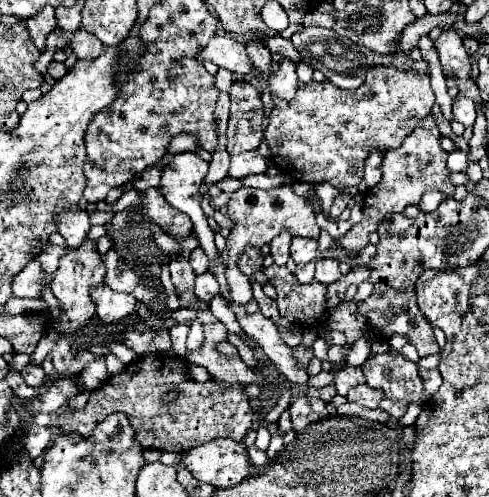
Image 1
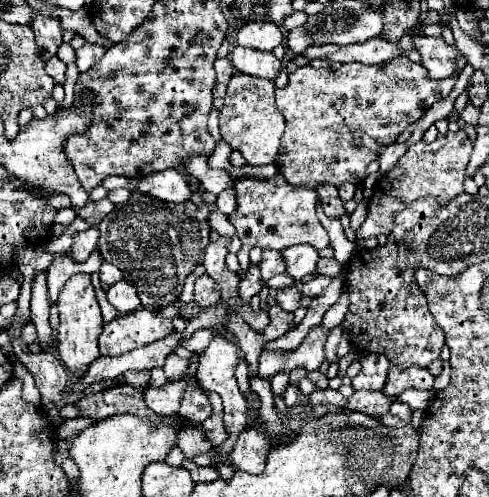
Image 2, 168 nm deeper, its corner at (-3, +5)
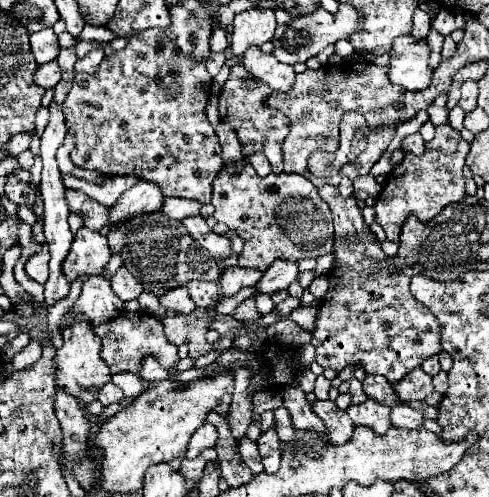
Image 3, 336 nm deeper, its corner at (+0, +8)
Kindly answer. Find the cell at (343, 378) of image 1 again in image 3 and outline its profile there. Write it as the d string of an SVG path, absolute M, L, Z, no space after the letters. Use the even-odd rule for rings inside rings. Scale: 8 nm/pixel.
M364 374L362 386L364 386L366 396L378 398L380 404L392 406L392 404L398 404L398 400L400 400L400 398L392 392L392 386L390 386L388 380L384 380L384 376L378 376L378 374Z

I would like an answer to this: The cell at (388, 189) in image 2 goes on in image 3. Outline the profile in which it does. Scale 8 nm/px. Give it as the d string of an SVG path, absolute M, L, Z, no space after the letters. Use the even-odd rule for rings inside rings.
M436 126L436 136L426 142L422 156L406 154L404 160L394 166L384 182L378 202L374 204L376 222L384 228L390 242L398 242L406 216L416 214L420 220L432 220L444 206L464 200L466 178L462 174L462 166L466 162L468 150L470 142L466 142L452 126Z

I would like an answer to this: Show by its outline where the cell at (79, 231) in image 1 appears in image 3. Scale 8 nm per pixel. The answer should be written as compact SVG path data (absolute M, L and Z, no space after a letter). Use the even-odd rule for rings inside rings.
M80 228L74 234L72 248L64 260L64 274L68 276L68 280L102 274L102 268L110 260L110 256L112 254L106 236L88 228Z

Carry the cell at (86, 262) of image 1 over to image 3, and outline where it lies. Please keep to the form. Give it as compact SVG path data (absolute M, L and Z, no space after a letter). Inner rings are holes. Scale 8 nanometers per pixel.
M84 314L76 316L72 324L66 324L64 330L62 330L62 348L56 350L56 384L60 388L64 388L68 394L76 396L78 400L82 402L92 402L98 398L98 392L100 388L112 380L112 374L110 374L110 368L108 364L104 364L104 360L100 358L100 348L102 348L102 342L100 338L96 336L94 332L94 326L90 320L86 320Z

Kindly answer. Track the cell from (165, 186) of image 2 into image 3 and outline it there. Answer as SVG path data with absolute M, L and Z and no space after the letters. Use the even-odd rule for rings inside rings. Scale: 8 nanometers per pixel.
M138 180L136 186L126 190L120 200L110 208L110 224L118 224L134 214L142 212L156 212L164 206L162 188L148 180Z

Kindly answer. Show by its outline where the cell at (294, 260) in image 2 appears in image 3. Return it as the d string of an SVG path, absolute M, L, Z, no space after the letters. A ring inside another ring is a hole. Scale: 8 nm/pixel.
M276 260L272 264L272 268L268 268L260 280L260 284L256 284L260 294L274 294L278 290L286 290L292 282L298 280L298 262L296 260Z

